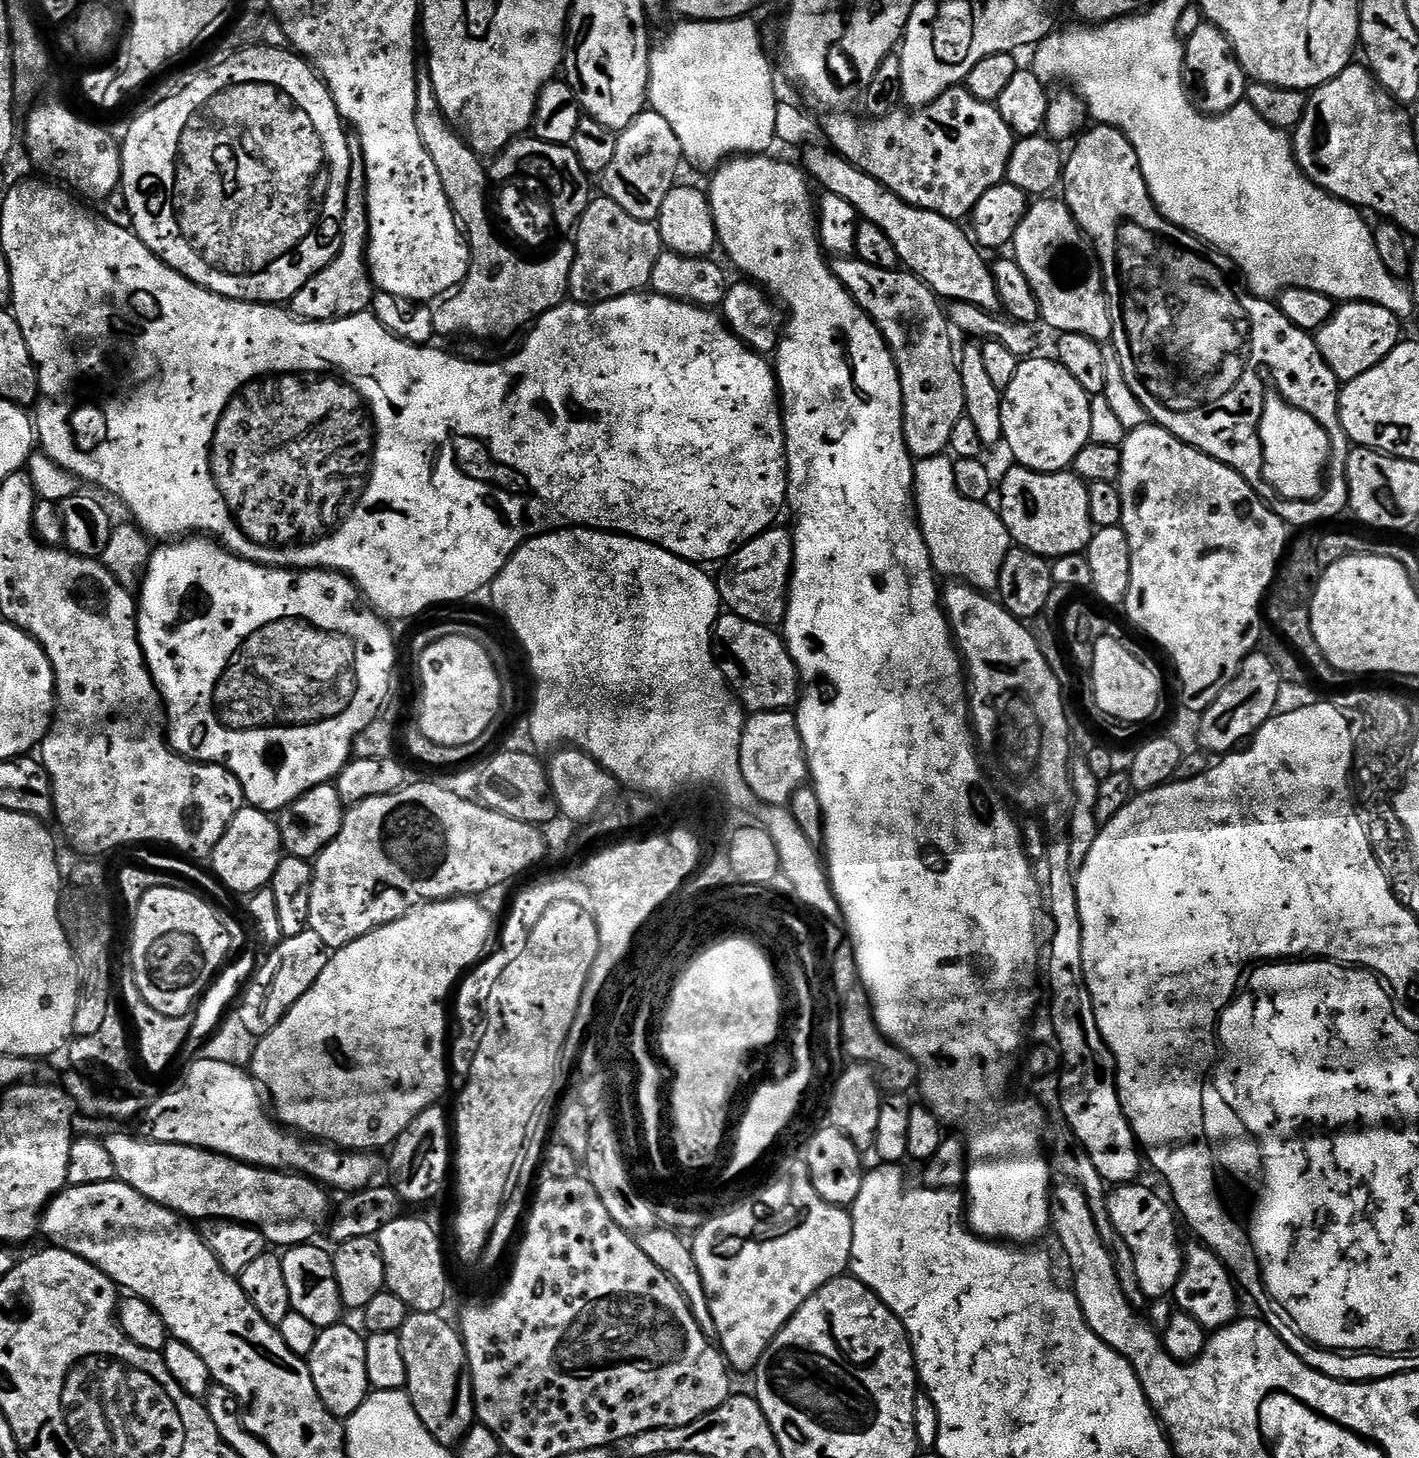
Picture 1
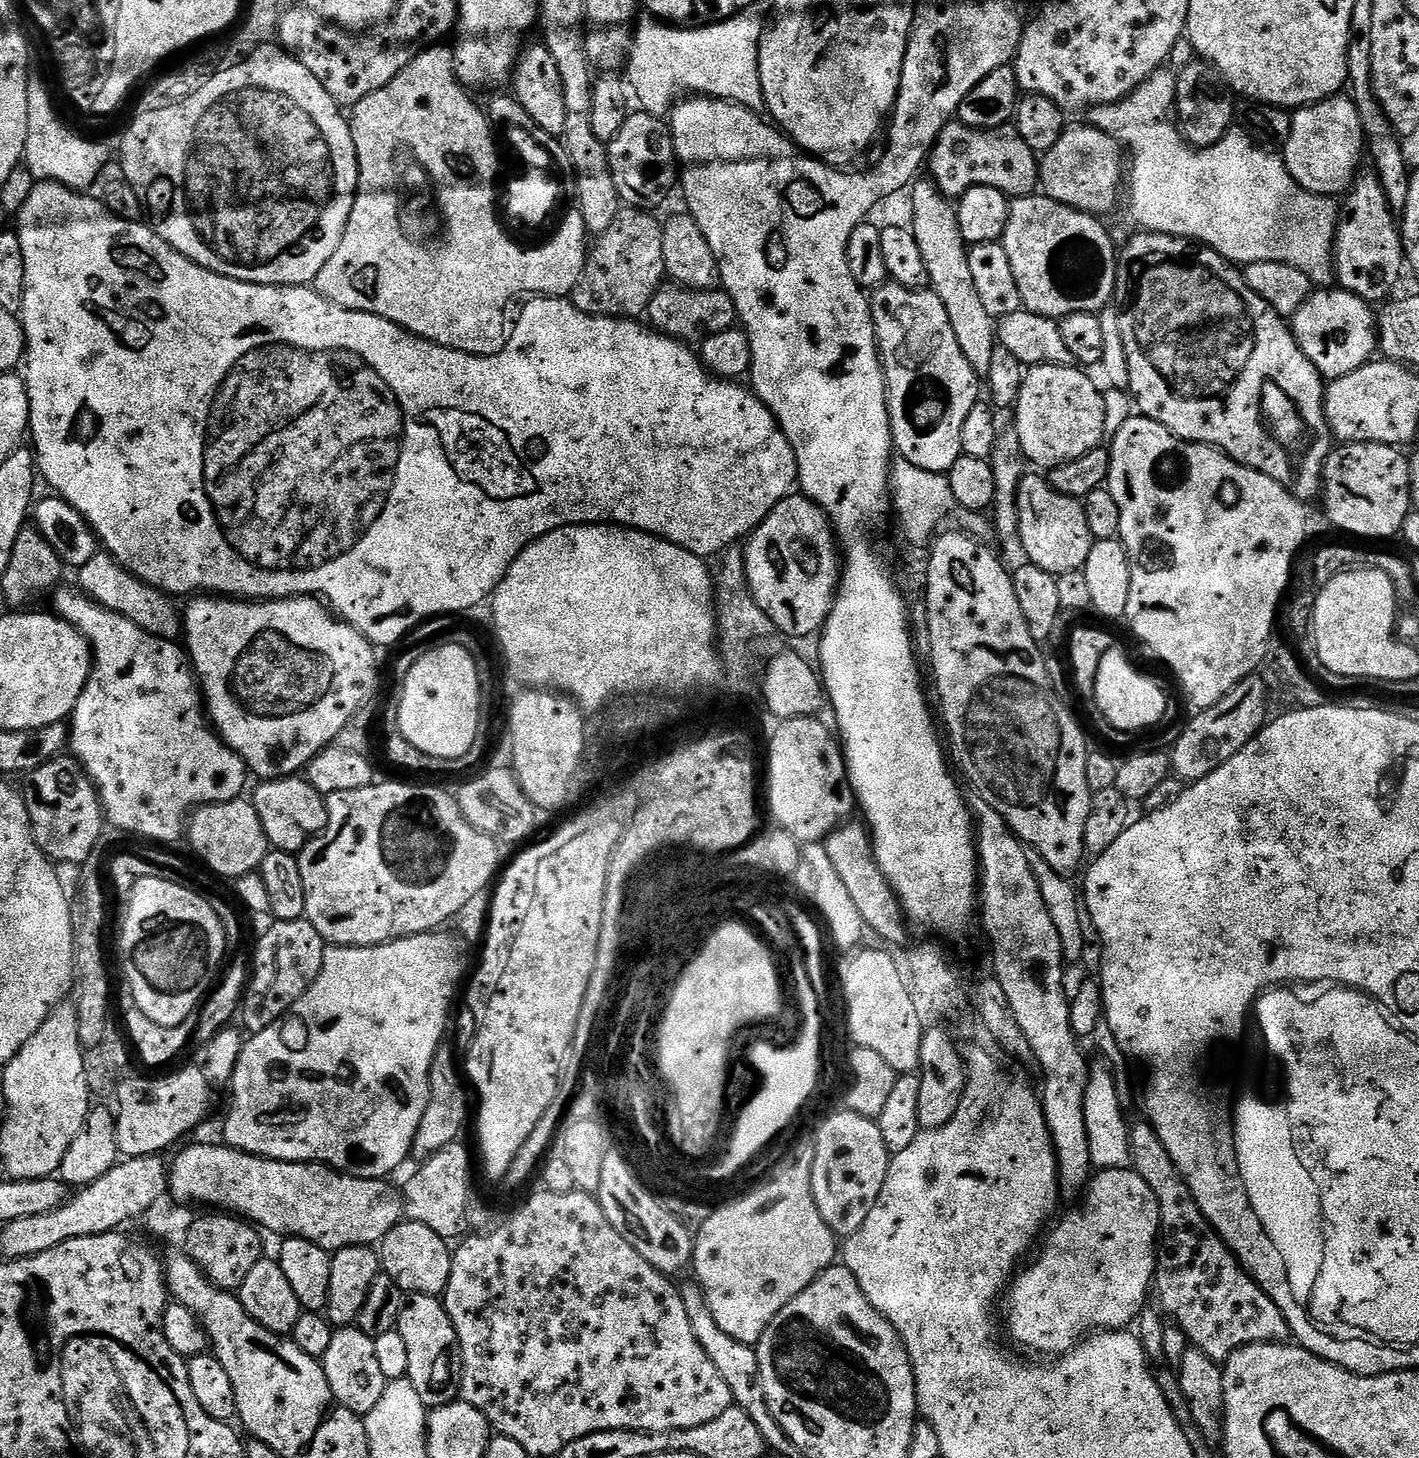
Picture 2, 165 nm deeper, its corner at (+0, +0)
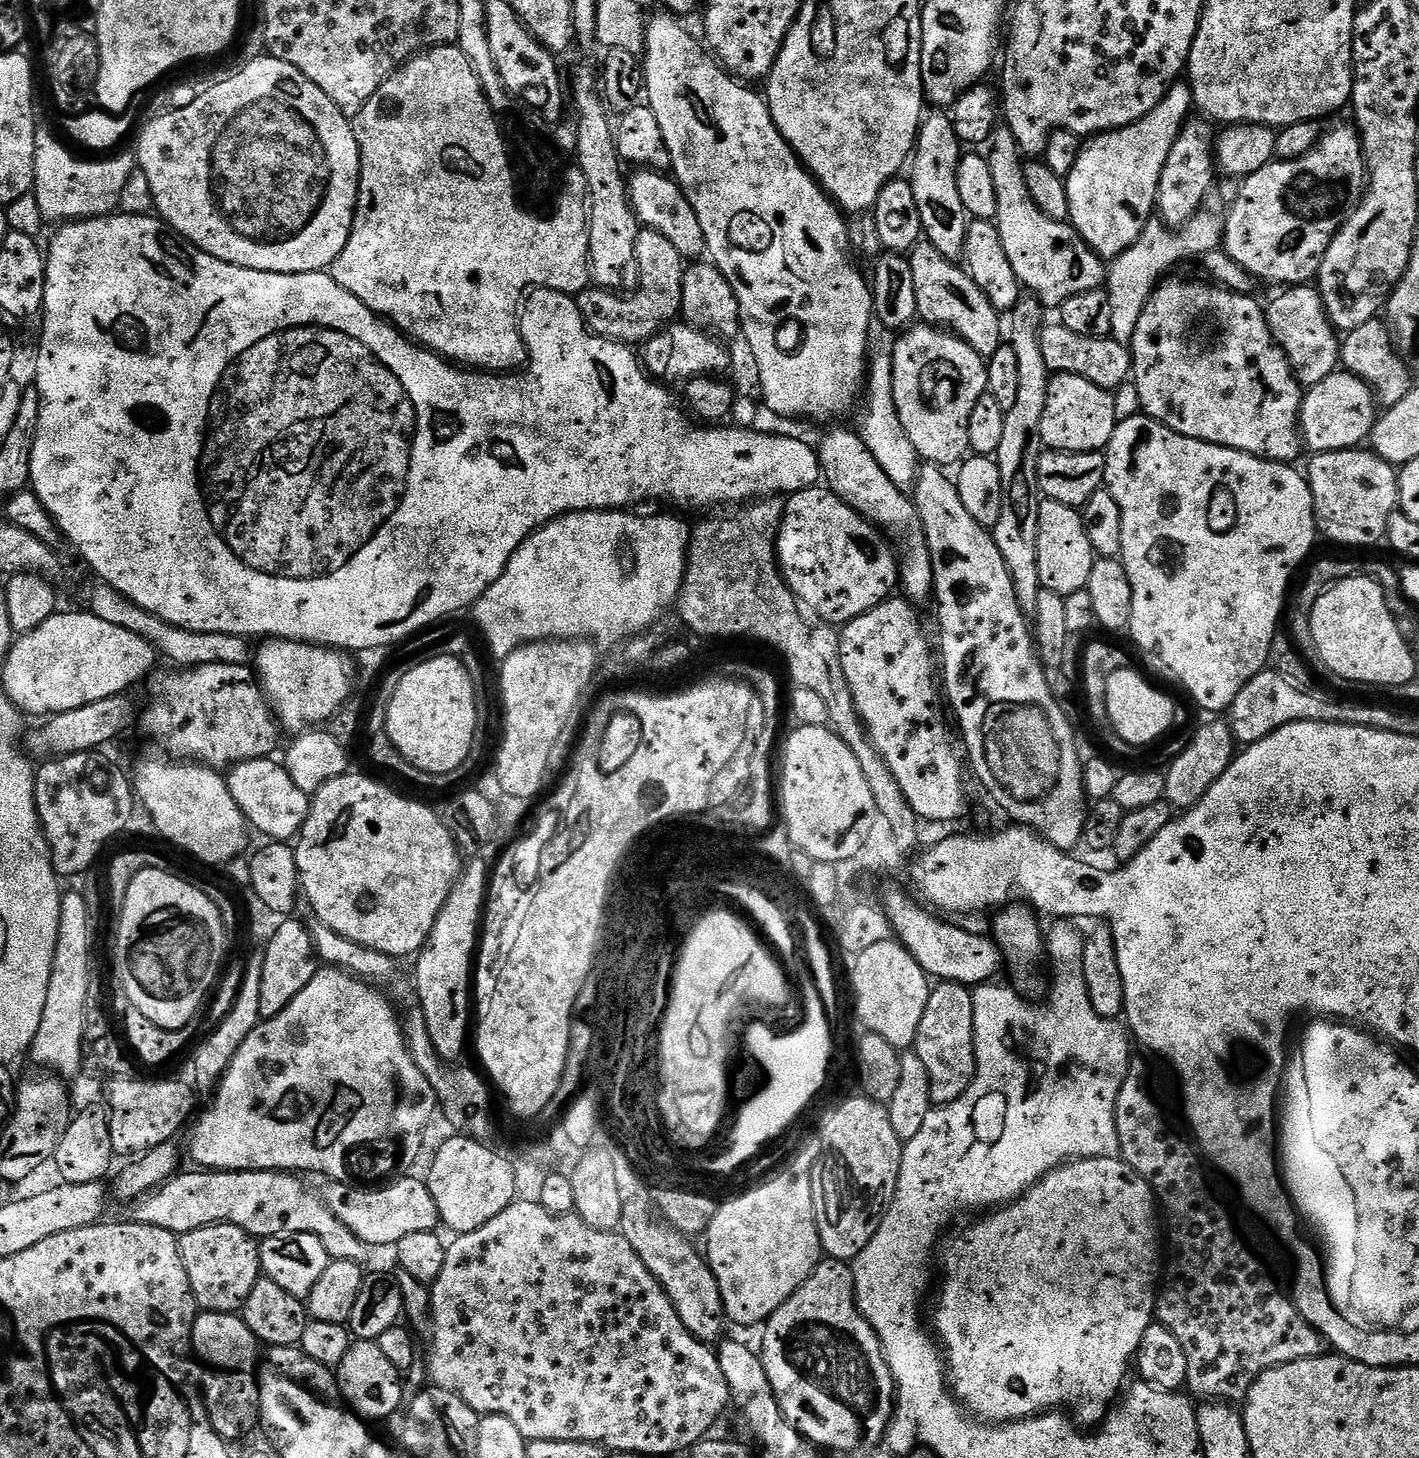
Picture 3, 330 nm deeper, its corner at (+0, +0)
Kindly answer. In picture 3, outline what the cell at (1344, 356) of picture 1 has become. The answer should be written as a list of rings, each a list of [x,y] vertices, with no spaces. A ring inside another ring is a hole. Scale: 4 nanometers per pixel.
[[[1288,286],[1281,292],[1284,293],[1274,297],[1269,304],[1266,304],[1268,325],[1273,338],[1276,340],[1276,345],[1286,354],[1292,367],[1292,373],[1296,375],[1296,380],[1301,386],[1311,386],[1322,382],[1322,378],[1326,378],[1331,372],[1337,371],[1340,364],[1341,337],[1338,335],[1336,327],[1328,320],[1324,303],[1315,287]]]

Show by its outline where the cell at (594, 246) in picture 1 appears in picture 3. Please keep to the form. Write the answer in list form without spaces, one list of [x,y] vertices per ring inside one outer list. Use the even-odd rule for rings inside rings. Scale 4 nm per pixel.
[[[641,227],[636,239],[636,261],[640,267],[640,286],[631,294],[605,292],[603,288],[592,286],[575,297],[584,327],[592,335],[615,340],[617,344],[640,346],[680,316],[686,257],[678,254],[676,247],[662,238],[662,234]]]

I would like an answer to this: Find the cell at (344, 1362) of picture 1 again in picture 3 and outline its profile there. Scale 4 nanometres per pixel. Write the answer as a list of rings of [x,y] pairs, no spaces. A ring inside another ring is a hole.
[[[353,1339],[350,1350],[346,1350],[346,1358],[342,1358],[334,1375],[339,1395],[344,1395],[343,1403],[365,1422],[388,1420],[396,1411],[399,1413],[405,1403],[406,1384],[402,1374],[383,1356],[375,1340]]]

